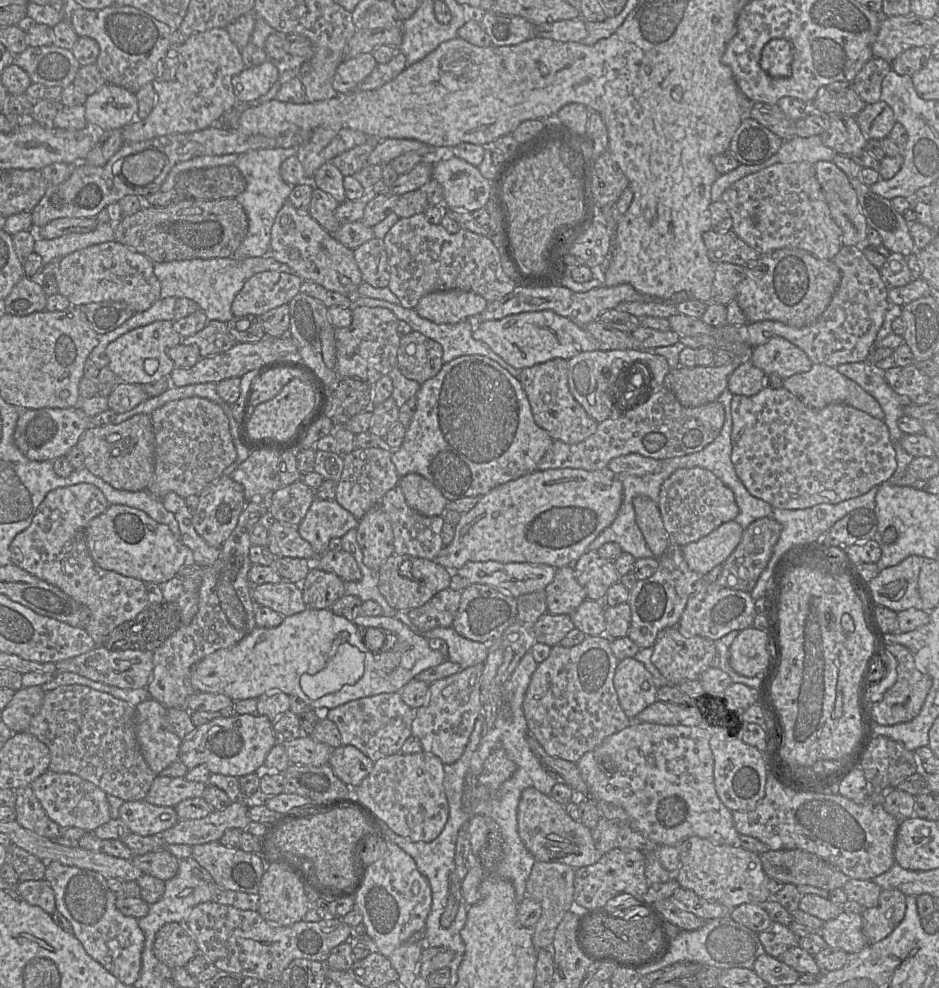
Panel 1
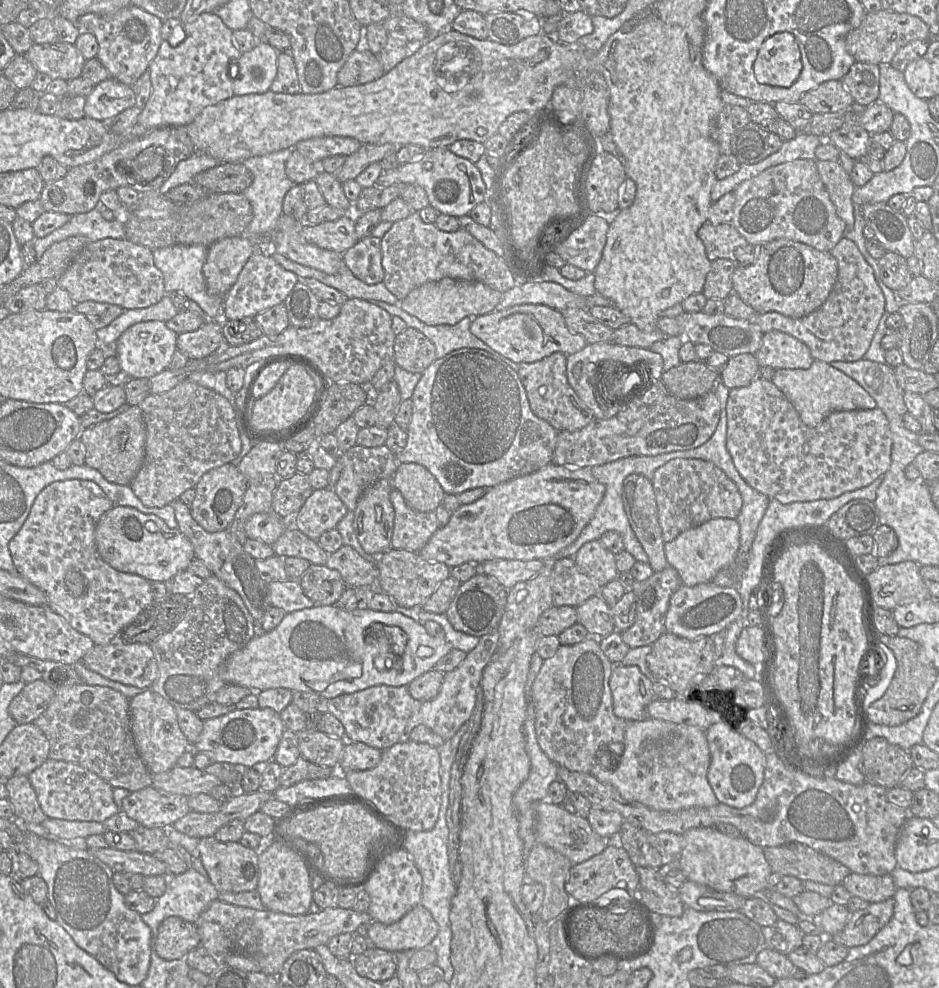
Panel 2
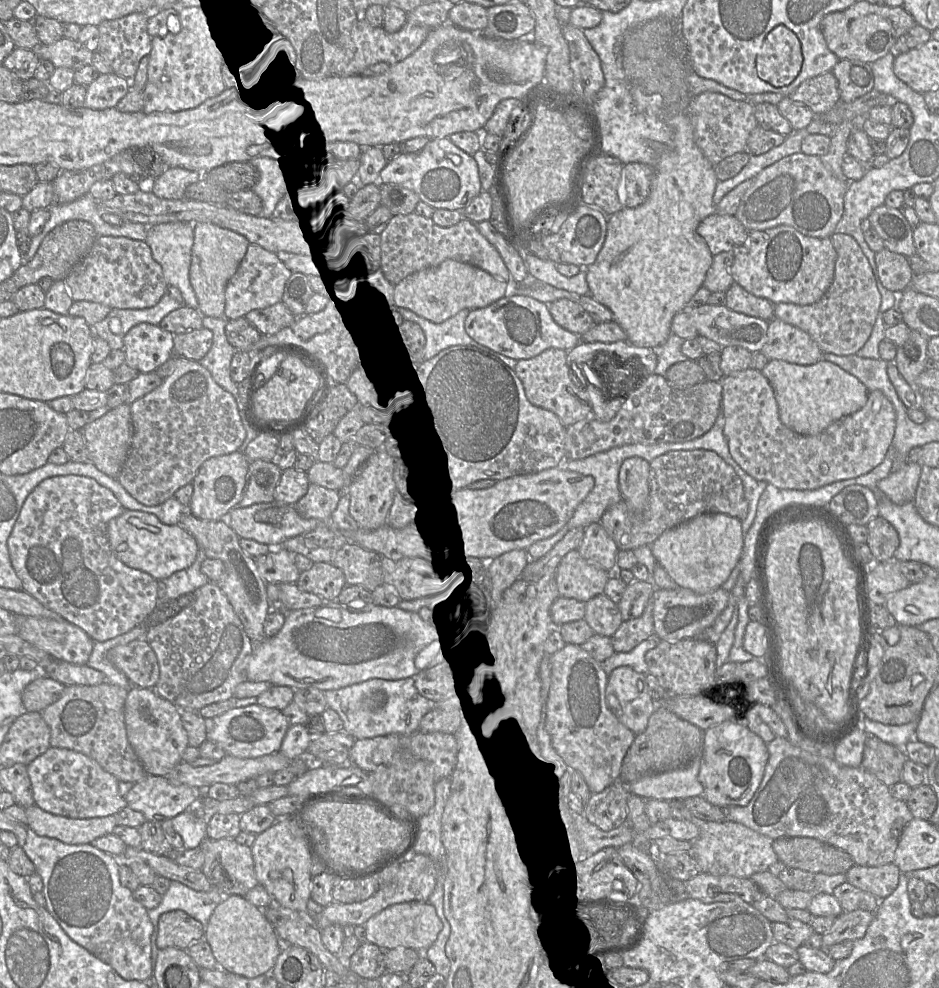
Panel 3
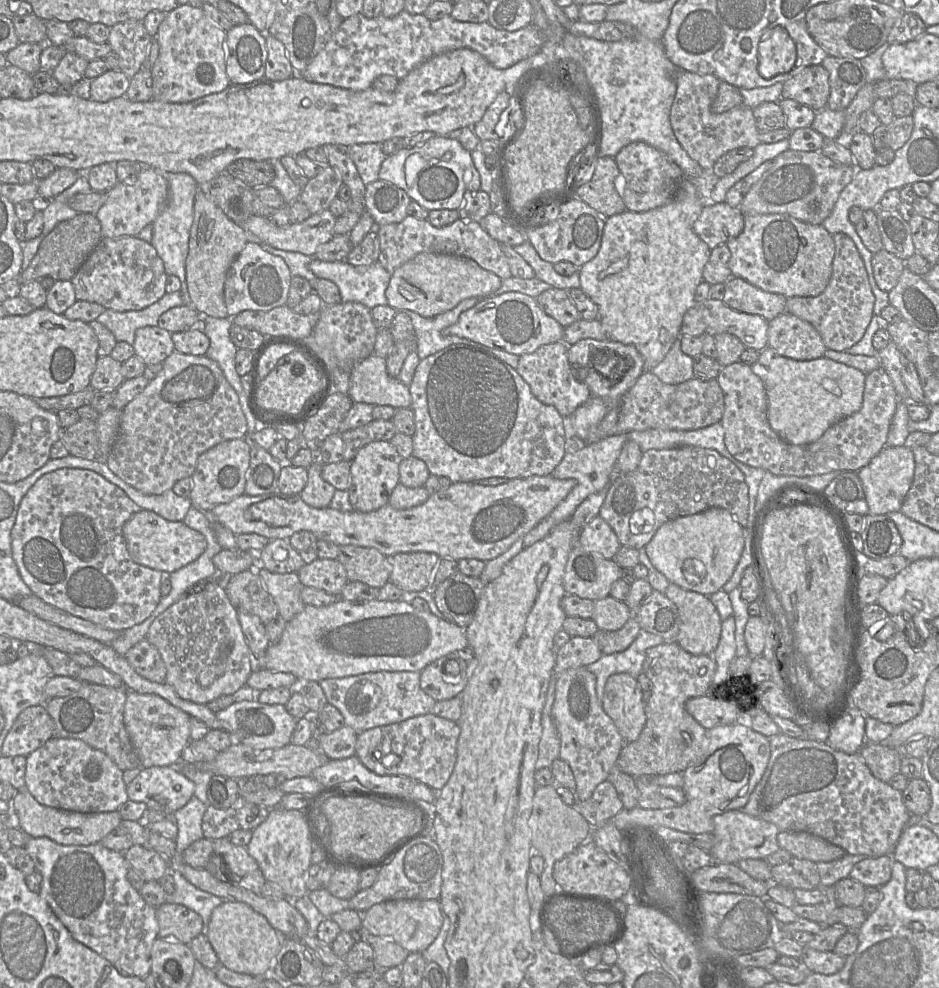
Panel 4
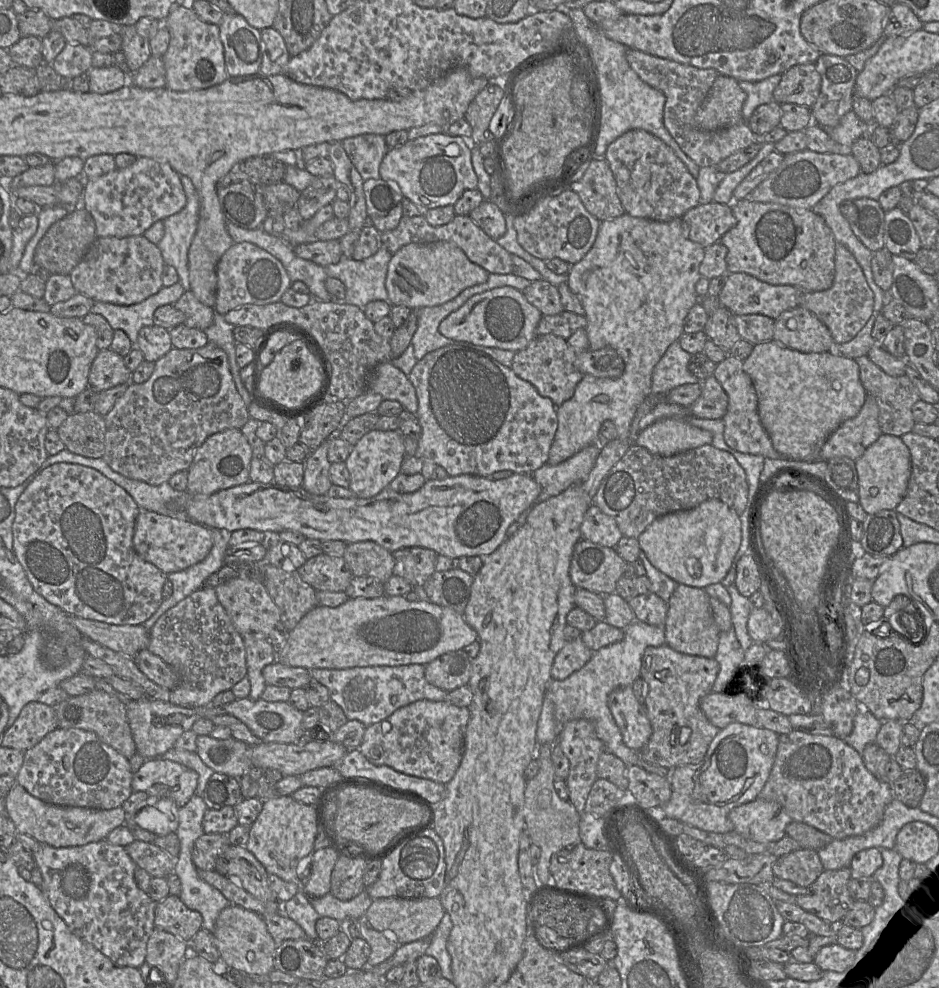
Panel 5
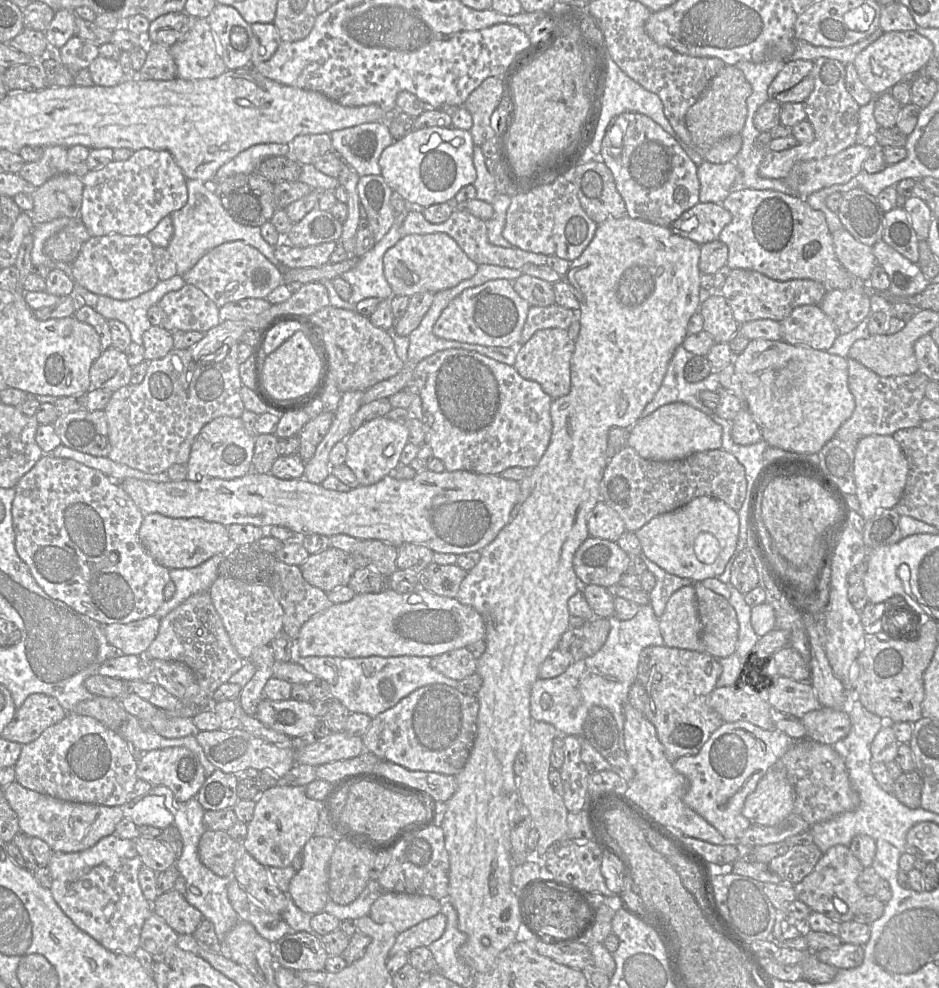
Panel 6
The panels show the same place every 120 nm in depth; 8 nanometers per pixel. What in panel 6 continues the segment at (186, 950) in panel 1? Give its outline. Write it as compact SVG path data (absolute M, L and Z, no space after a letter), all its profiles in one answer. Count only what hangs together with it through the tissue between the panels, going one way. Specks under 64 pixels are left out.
M175 889L160 894L152 902L152 909L181 939L193 938L192 935L204 919L202 913Z

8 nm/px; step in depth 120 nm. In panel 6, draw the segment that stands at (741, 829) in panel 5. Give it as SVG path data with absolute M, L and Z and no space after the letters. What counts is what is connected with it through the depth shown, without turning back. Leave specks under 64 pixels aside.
M779 759L747 796L742 813L752 825L774 826L793 812L795 800L795 789Z

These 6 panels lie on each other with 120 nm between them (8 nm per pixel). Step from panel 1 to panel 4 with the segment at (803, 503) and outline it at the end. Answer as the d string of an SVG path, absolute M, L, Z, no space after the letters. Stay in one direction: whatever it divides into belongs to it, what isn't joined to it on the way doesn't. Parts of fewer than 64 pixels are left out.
M741 362L722 367L716 378L724 394L724 413L720 423L725 430L725 445L730 454L740 462L761 468L777 476L815 476L832 471L856 471L868 465L886 446L890 426L897 410L899 396L887 371L881 366L866 376L864 400L860 411L831 426L820 439L805 444L794 445L780 438L768 422L767 394L762 380Z

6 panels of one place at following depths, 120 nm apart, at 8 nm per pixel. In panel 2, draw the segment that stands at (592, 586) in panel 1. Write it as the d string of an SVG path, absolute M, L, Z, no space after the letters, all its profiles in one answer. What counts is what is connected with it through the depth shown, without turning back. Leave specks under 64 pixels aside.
M600 539L583 544L573 558L575 559L578 568L586 575L595 579L600 587L603 587L608 582L618 578L619 572L616 566L615 554L606 549Z

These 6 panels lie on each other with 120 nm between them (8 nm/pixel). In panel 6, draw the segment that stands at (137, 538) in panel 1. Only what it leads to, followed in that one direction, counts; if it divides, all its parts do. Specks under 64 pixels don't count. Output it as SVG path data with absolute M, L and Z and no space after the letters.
M160 513L144 515L138 537L154 560L168 569L191 568L231 548L227 526L198 517L172 518Z

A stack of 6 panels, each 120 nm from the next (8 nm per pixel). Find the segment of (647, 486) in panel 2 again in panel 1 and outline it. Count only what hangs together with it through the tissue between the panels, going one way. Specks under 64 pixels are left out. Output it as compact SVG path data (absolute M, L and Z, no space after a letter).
M644 496L633 499L635 521L654 557L660 557L669 545L658 504Z

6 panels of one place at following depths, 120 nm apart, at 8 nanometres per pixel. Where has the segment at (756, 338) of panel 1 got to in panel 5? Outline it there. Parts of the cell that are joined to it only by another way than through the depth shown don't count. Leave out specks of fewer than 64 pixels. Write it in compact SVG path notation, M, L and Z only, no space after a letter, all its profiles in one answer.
M836 243L835 248L835 277L832 286L825 291L804 292L800 307L813 313L829 329L835 343L851 341L865 326L873 314L874 294L870 289L863 271L853 254L842 244Z

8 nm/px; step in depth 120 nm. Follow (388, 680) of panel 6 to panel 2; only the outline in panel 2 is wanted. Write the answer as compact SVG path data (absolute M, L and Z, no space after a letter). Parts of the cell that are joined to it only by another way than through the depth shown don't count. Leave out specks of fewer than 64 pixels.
M376 685L350 694L322 700L323 710L333 714L345 728L347 742L362 742L382 751L409 740L412 730L421 723L422 701L414 699L408 686Z

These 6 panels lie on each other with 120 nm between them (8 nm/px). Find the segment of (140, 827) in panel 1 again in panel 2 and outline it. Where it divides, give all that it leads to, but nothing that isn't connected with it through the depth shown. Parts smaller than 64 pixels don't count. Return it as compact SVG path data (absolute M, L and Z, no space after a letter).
M154 786L130 792L121 804L121 811L148 828L168 828L190 809L184 795L160 792Z

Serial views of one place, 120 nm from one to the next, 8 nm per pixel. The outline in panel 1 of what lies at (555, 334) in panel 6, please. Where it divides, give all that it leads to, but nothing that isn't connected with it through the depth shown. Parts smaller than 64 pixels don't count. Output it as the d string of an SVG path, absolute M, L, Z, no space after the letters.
M555 358L524 368L521 370L519 380L530 403L535 423L547 431L553 440L576 444L596 431L598 422L587 414L570 393L567 360Z

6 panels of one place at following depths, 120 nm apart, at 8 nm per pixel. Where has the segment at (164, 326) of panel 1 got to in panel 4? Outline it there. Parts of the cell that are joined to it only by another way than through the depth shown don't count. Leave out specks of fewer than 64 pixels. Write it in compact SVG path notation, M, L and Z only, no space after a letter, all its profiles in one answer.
M158 326L138 328L132 346L146 366L162 363L175 350L171 333Z

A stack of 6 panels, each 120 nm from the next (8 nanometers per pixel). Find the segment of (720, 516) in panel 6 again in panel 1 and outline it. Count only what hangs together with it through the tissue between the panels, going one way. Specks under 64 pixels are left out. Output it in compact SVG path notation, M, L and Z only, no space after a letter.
M732 520L721 524L705 537L682 546L688 567L701 575L722 564L739 544L744 529Z

